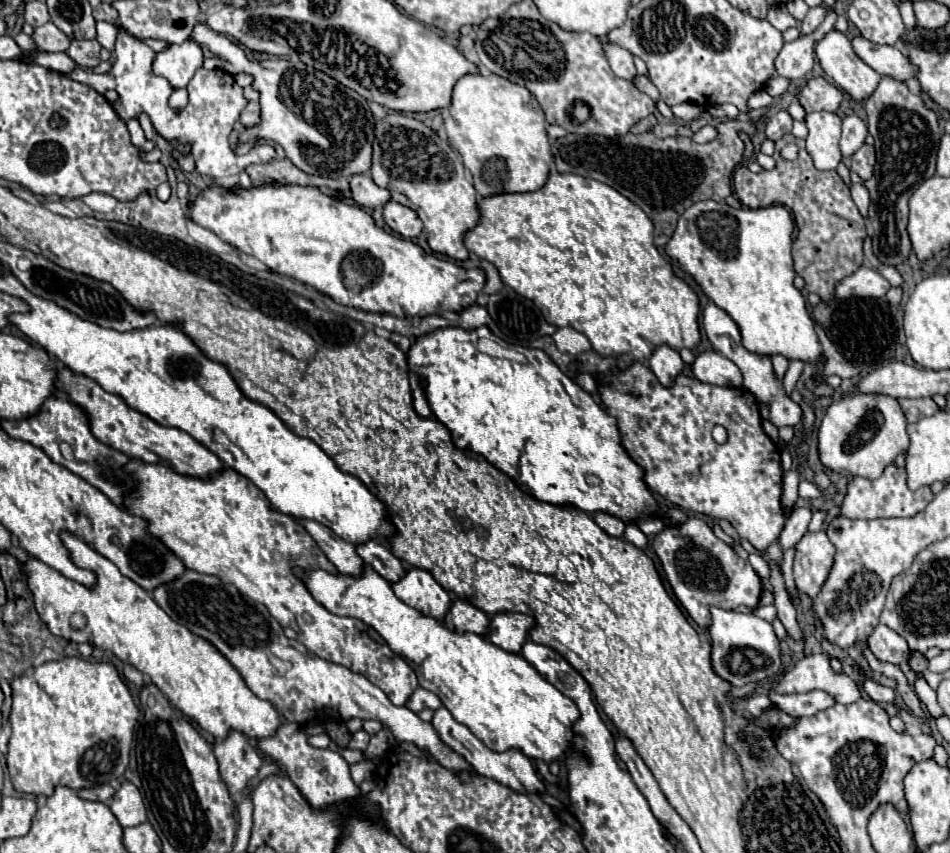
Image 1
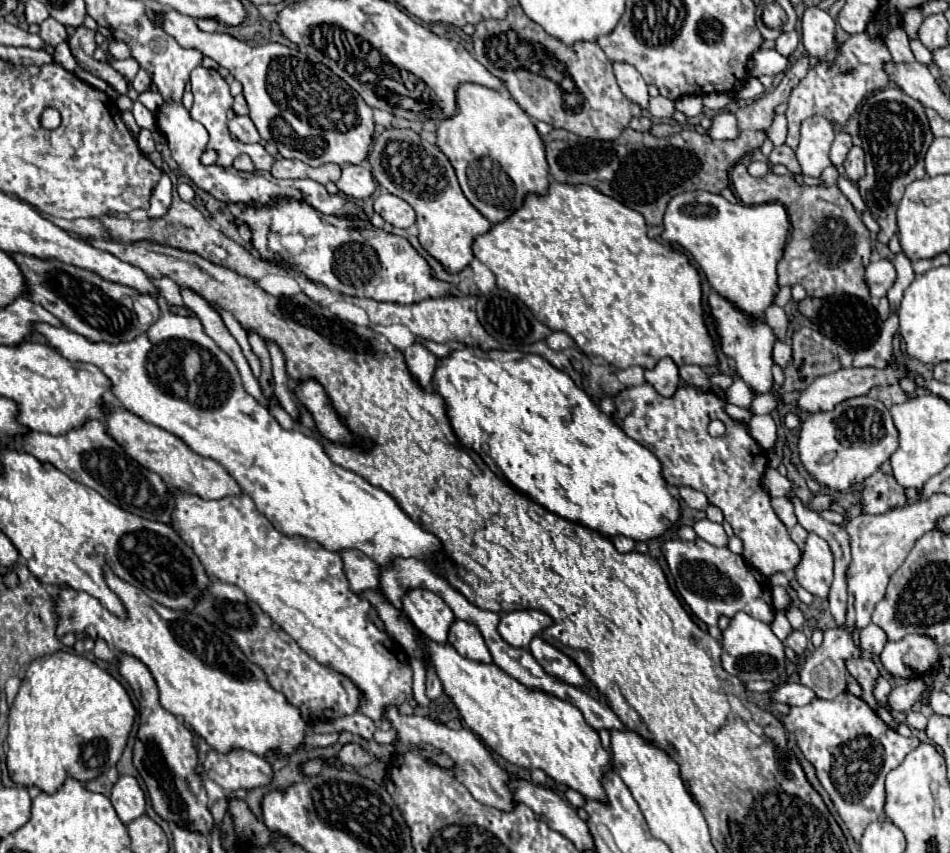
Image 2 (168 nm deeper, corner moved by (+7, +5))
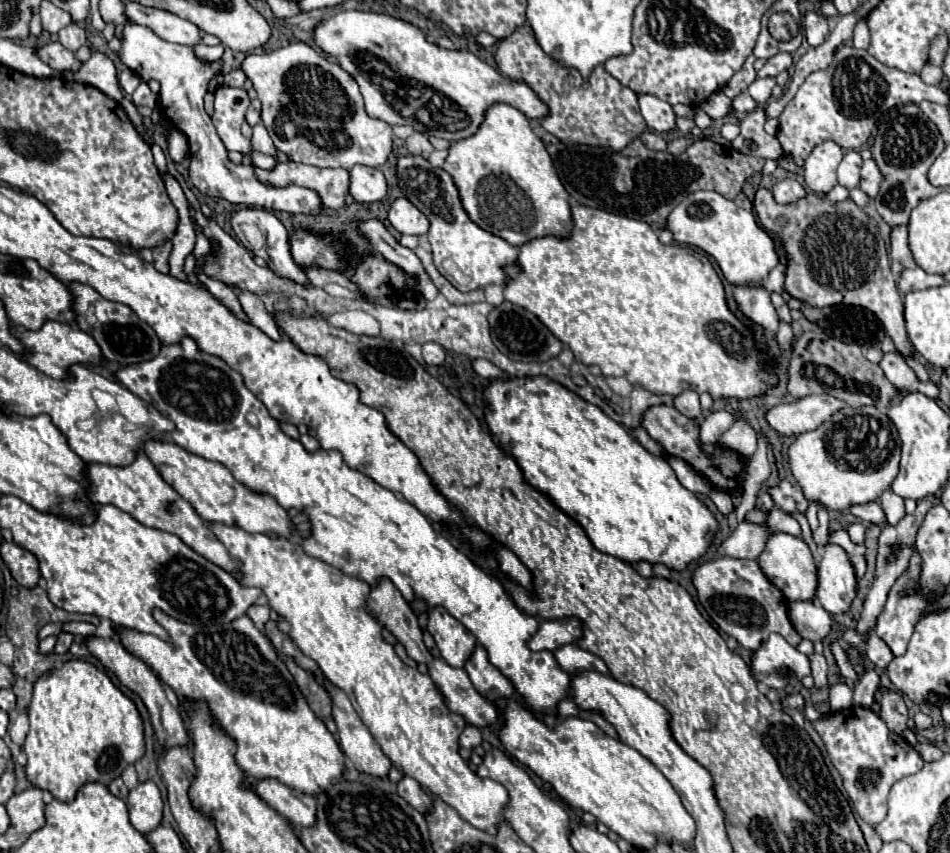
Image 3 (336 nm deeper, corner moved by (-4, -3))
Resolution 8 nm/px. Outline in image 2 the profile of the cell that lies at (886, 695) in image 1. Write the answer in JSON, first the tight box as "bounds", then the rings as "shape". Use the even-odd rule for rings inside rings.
{"bounds":[887,678,925,712],"shape":[[[911,678],[911,680],[907,680],[903,686],[893,688],[891,694],[889,694],[889,698],[887,698],[887,702],[889,702],[889,706],[891,706],[893,710],[905,712],[905,710],[909,710],[909,708],[919,700],[923,688],[925,688],[925,684],[923,684],[921,678],[919,678],[919,682],[917,682],[915,678]]]}

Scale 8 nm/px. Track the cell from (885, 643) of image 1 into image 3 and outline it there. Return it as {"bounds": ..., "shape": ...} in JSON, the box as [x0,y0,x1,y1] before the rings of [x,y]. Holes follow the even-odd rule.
{"bounds":[866,634,894,668],"shape":[[[872,634],[866,642],[866,658],[876,666],[876,668],[886,668],[890,664],[890,660],[894,658],[892,650],[886,646],[886,642],[882,642],[882,638],[878,638],[876,634]]]}

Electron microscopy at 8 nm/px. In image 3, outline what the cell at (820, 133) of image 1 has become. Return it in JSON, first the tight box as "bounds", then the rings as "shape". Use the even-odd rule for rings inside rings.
{"bounds":[804,142,842,194],"shape":[[[824,142],[812,150],[804,162],[804,182],[810,192],[826,194],[836,182],[836,168],[842,162],[842,148],[836,142]]]}

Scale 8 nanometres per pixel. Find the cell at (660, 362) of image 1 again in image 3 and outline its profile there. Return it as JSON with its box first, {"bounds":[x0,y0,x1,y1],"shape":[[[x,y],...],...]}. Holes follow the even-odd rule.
{"bounds":[674,390,702,420],"shape":[[[686,390],[682,392],[680,396],[674,398],[674,408],[678,412],[682,412],[684,416],[688,416],[690,420],[696,420],[696,418],[702,418],[702,408],[700,408],[700,400],[698,400],[698,394],[694,390]]]}

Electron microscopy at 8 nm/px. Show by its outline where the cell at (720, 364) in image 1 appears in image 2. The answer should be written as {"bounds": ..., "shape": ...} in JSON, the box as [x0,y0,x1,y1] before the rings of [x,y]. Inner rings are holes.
{"bounds":[709,372,733,390],"shape":[[[717,372],[717,374],[711,374],[711,376],[709,376],[709,382],[711,382],[713,386],[719,386],[721,390],[727,390],[727,388],[733,384],[733,376],[731,376],[731,374]]]}

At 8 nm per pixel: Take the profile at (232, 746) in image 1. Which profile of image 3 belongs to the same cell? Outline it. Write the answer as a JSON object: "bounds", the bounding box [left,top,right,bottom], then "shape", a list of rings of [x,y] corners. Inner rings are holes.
{"bounds":[252,778,316,828],"shape":[[[272,778],[262,782],[252,782],[252,786],[266,804],[270,804],[274,810],[278,810],[290,822],[294,822],[296,828],[310,828],[316,824],[314,796],[298,794],[296,790],[290,790],[288,786],[282,786],[280,782],[274,782]]]}

